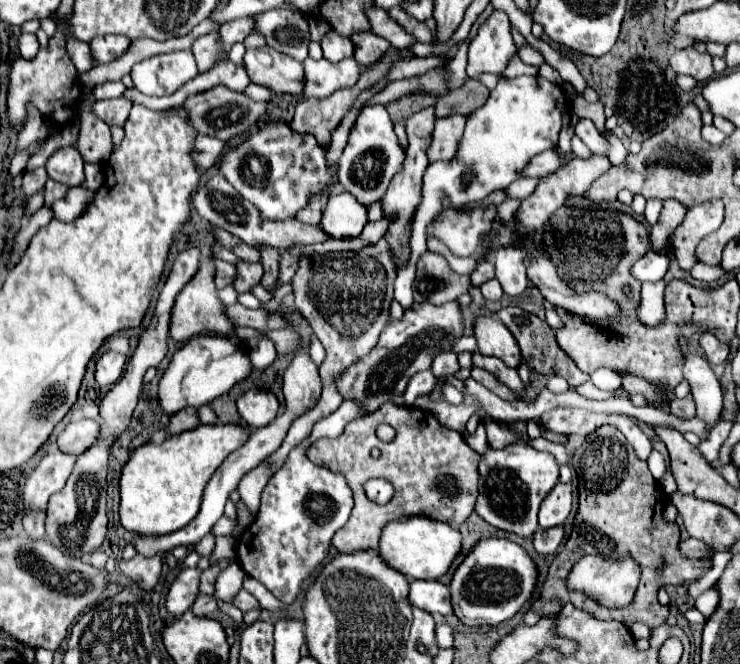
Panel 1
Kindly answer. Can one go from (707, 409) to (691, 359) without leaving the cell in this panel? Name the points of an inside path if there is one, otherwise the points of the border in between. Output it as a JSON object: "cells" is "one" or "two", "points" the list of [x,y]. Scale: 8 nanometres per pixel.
{"cells":"one","points":[[708,384]]}

